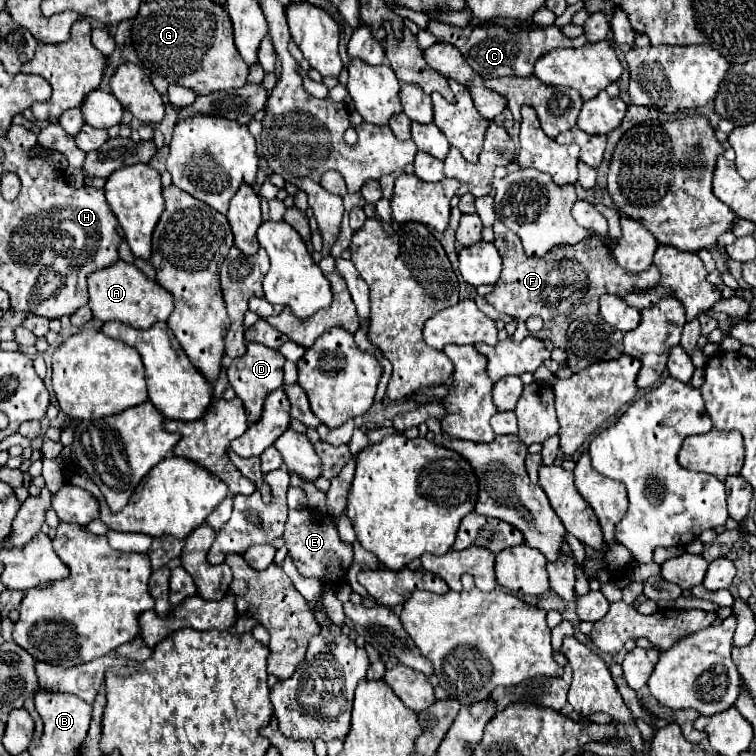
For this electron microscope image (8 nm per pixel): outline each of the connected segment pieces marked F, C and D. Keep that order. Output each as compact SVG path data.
M500 221L494 225L494 245L502 257L502 275L496 283L496 289L486 295L486 301L498 311L508 313L516 317L518 327L512 335L514 341L522 341L528 337L526 319L530 315L540 315L544 319L542 331L536 333L540 339L552 341L556 349L566 349L566 329L578 315L598 313L598 299L604 293L626 297L628 293L640 291L640 289L652 289L656 287L656 281L660 281L660 271L652 265L652 269L640 273L628 273L622 269L614 257L610 255L608 247L598 237L586 237L576 245L562 245L552 249L552 253L546 253L542 259L530 259L516 233L506 229Z
M430 21L426 27L438 41L442 43L450 43L456 49L460 49L460 53L464 55L466 63L480 73L484 79L488 77L530 77L534 73L534 63L540 55L552 51L552 49L560 49L560 47L582 47L586 43L586 37L580 35L576 39L568 39L558 27L546 27L546 41L542 45L532 45L528 39L528 31L508 31L508 29L498 29L498 27L456 27L456 25L448 25L442 21Z
M246 343L246 355L244 357L238 357L234 359L228 367L226 367L226 375L228 375L228 381L232 385L232 389L236 391L236 397L244 403L244 409L246 409L246 415L248 415L248 421L250 423L256 423L262 415L262 405L264 405L264 399L270 391L282 387L284 383L284 355L276 349L268 349L260 343Z

